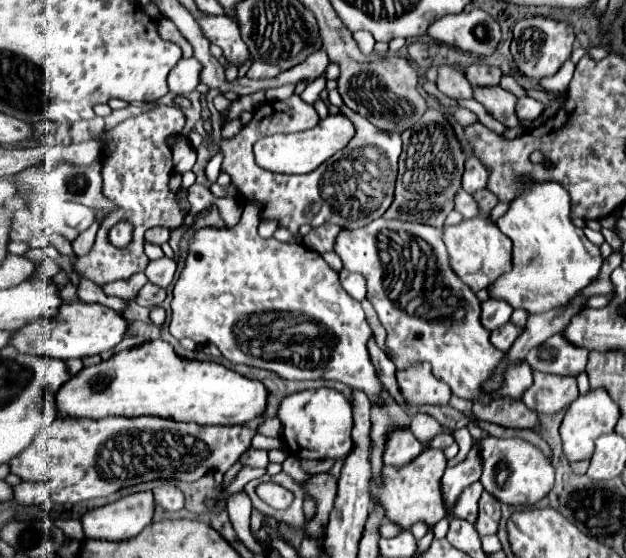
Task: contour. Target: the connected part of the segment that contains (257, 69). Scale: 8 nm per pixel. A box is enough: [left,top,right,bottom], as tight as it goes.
[246,61,278,79]

